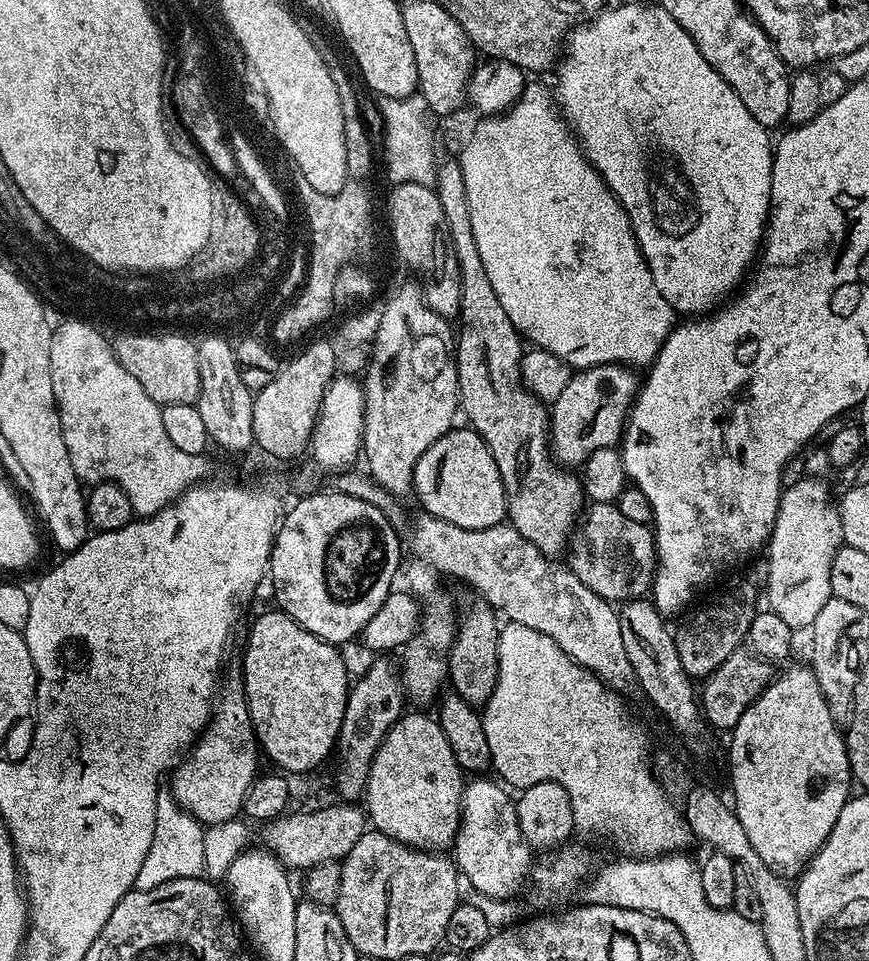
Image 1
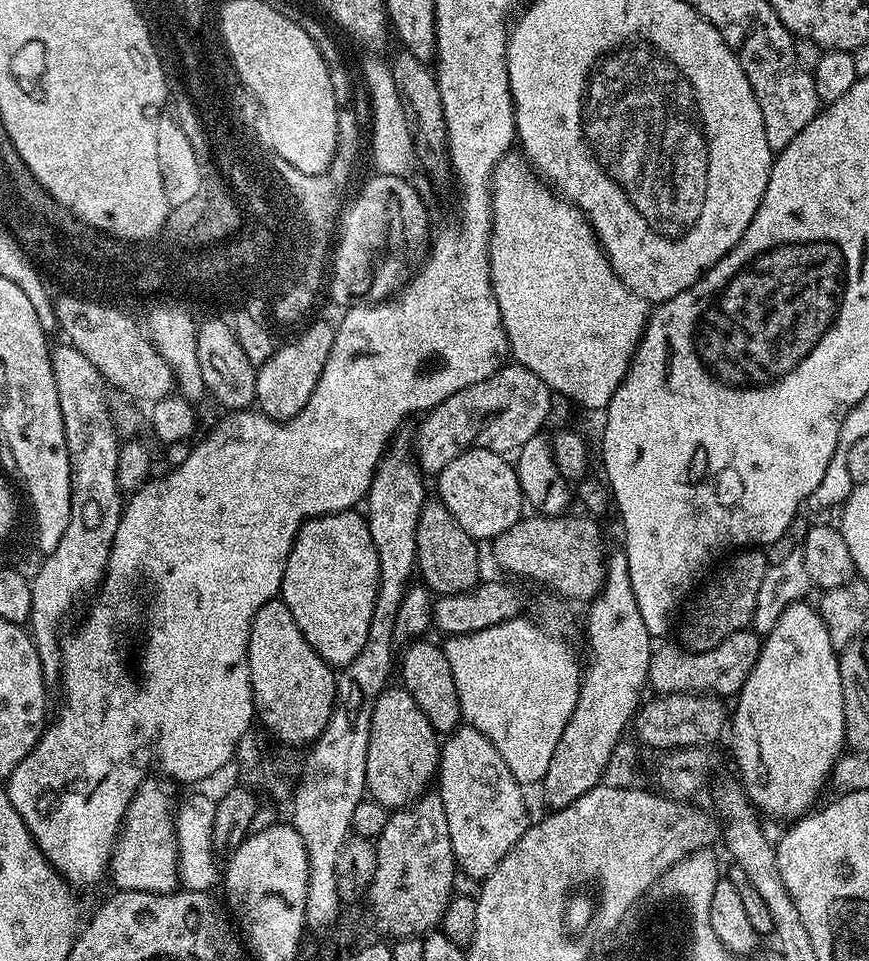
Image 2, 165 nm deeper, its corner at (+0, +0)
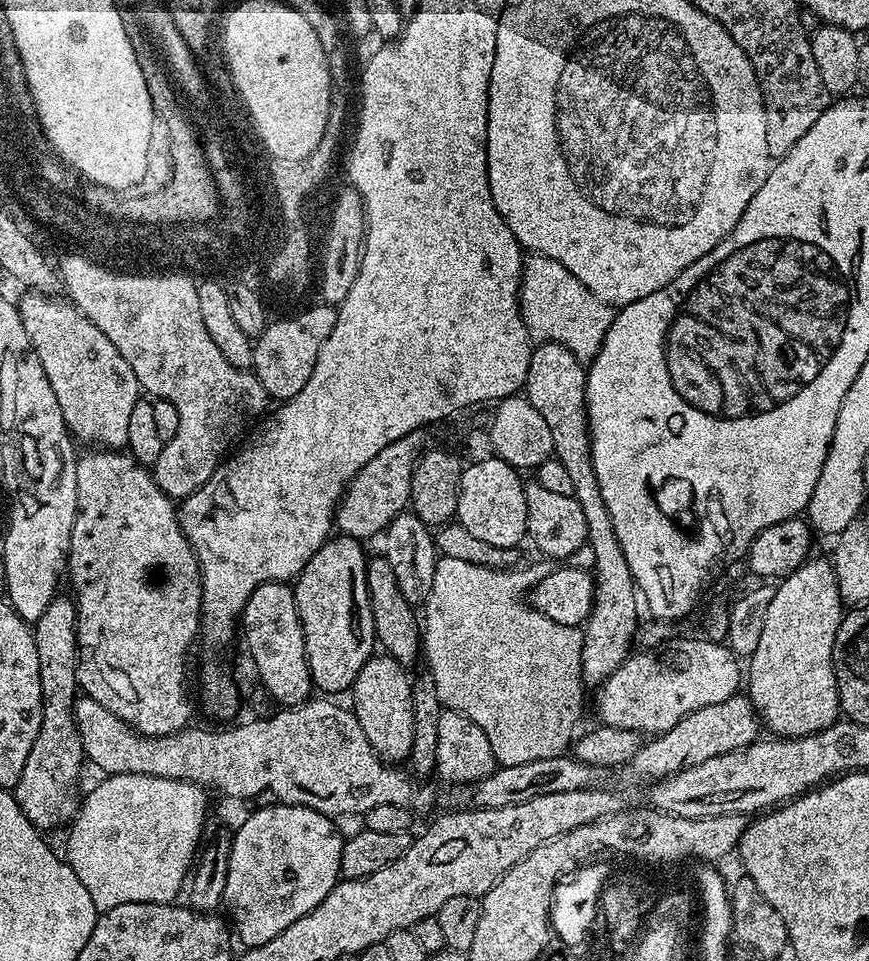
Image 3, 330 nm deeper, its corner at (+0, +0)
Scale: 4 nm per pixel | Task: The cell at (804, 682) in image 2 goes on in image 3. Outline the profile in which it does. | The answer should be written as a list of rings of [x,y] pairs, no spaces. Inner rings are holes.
[[[809,558],[801,568],[795,568],[789,576],[783,577],[775,585],[775,592],[762,624],[758,648],[746,664],[746,695],[757,713],[762,714],[763,727],[772,731],[769,733],[780,738],[809,736],[836,723],[841,710],[832,651],[841,619],[842,601],[838,594],[838,582],[827,559]]]

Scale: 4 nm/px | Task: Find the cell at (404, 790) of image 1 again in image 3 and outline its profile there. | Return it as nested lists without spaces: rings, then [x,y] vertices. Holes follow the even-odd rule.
[[[373,654],[366,666],[358,670],[358,678],[350,689],[350,708],[358,718],[358,726],[362,726],[362,734],[366,734],[370,746],[381,760],[394,765],[407,761],[414,746],[413,677],[408,676],[408,672],[409,669],[393,656]]]

